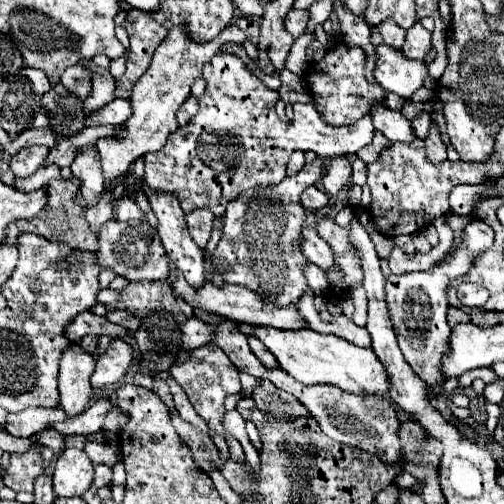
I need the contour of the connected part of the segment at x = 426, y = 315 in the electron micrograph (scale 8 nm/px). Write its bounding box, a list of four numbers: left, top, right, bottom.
[385,219,495,395]

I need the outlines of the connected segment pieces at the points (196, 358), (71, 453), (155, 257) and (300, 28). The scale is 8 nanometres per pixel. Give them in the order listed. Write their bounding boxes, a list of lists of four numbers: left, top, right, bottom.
[[171,343,241,431],[53,447,93,497],[95,219,169,281],[285,9,309,37]]

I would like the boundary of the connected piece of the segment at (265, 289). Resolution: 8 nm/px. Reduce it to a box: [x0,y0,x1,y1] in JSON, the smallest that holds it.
[211,159,323,305]

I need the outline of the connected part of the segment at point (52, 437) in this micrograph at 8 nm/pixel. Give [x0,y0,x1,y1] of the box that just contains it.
[30,429,64,455]

